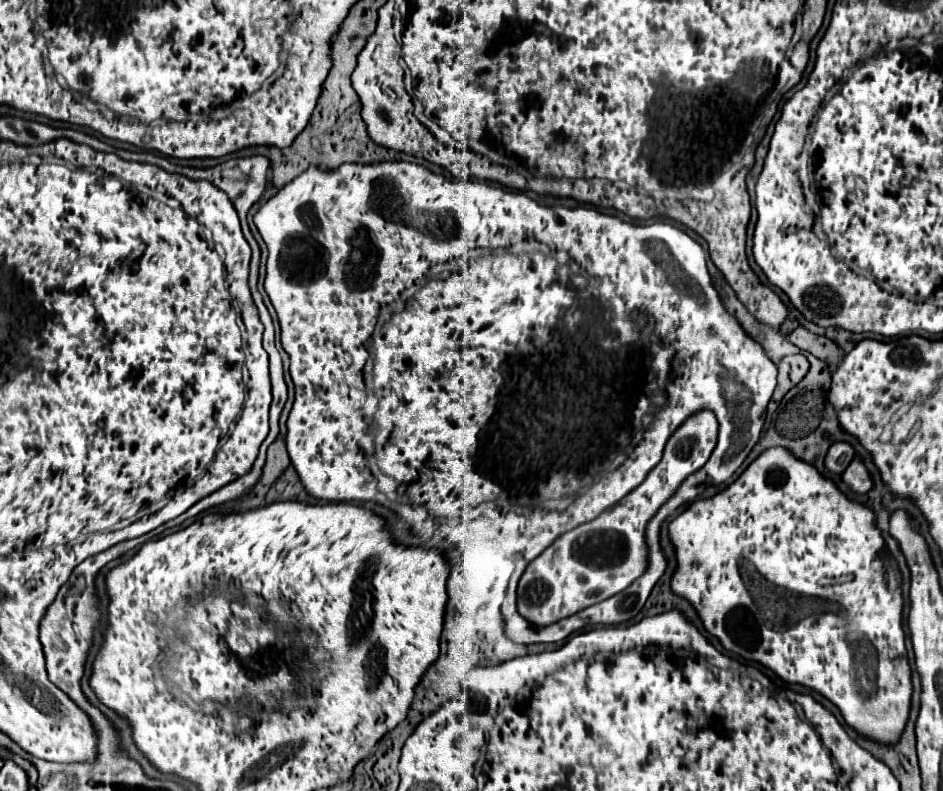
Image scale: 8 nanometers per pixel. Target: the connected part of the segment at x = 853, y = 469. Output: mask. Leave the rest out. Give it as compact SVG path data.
M853 459L841 477L843 477L843 483L847 483L847 487L859 495L865 495L873 487L869 473L859 459Z

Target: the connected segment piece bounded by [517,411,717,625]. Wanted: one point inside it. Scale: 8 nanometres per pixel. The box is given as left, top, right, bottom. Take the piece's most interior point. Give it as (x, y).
(598, 559)

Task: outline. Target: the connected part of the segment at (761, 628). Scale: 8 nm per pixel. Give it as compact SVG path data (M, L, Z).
M767 449L767 453L761 453L741 473L741 477L733 481L725 491L717 493L711 499L695 501L687 511L683 511L677 519L671 521L669 529L671 529L671 541L677 551L677 571L671 579L671 589L673 593L693 603L705 629L711 635L715 635L727 651L733 651L743 659L757 661L769 667L775 675L779 675L787 683L799 683L821 693L823 697L827 697L831 703L839 707L849 727L875 741L891 743L901 737L911 707L911 669L907 661L905 633L901 629L903 597L901 597L901 589L895 589L891 593L887 587L885 569L879 559L885 541L875 525L875 513L869 507L849 501L831 481L823 479L813 465L807 465L797 457L791 457L791 453L783 453L783 449Z

